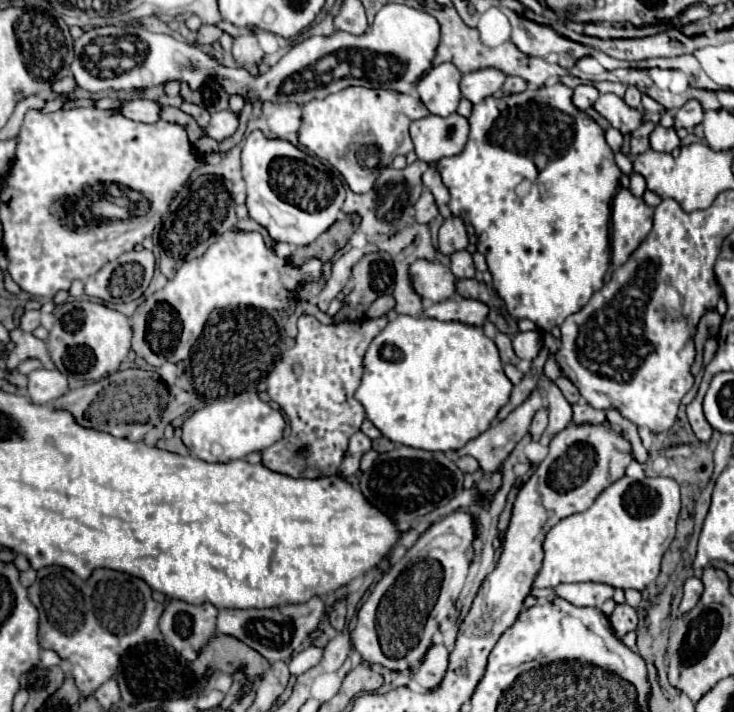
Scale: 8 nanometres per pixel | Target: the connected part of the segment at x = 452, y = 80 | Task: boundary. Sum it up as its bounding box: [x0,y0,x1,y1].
[417,64,461,116]

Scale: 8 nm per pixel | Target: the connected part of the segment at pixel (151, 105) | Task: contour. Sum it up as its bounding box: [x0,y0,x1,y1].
[121,98,161,122]

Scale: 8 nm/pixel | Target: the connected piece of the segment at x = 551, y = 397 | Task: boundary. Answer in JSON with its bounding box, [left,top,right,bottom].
[539,374,573,446]

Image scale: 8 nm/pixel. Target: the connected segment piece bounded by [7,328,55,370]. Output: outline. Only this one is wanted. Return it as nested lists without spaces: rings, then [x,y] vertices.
[[[19,328],[11,330],[11,332],[9,332],[9,338],[11,338],[11,342],[15,344],[15,348],[13,348],[13,350],[9,352],[9,356],[7,356],[7,368],[9,368],[9,370],[17,368],[17,366],[19,366],[23,360],[27,360],[27,358],[37,358],[37,360],[41,360],[43,366],[49,368],[49,370],[55,368],[53,362],[51,362],[51,358],[49,358],[49,354],[47,354],[47,346],[45,346],[43,340],[35,338],[35,336],[29,334],[29,332],[23,332],[23,330],[19,330]]]

